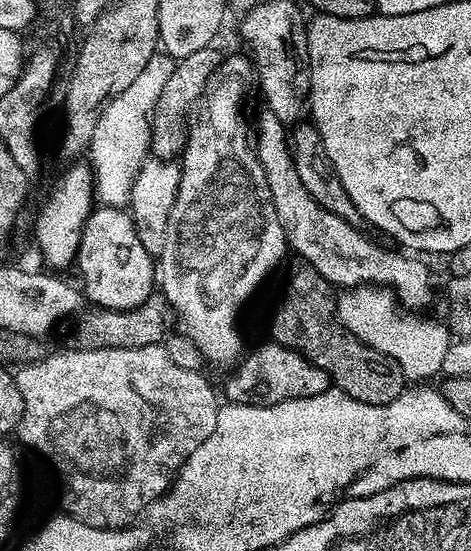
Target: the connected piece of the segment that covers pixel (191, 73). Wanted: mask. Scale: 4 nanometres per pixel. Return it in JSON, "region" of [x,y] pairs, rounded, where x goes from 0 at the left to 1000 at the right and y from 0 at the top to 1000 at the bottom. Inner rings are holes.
{"region":[[[459,83],[412,91],[412,98],[395,98],[395,105],[374,111],[369,134],[361,134],[361,143],[352,149],[344,171],[335,171],[335,185],[323,201],[321,274],[333,285],[374,287],[389,278],[391,261],[399,256],[403,205],[410,201],[420,176],[439,162],[450,140],[459,136],[459,125],[467,122],[469,114],[471,94],[465,94]]]}

